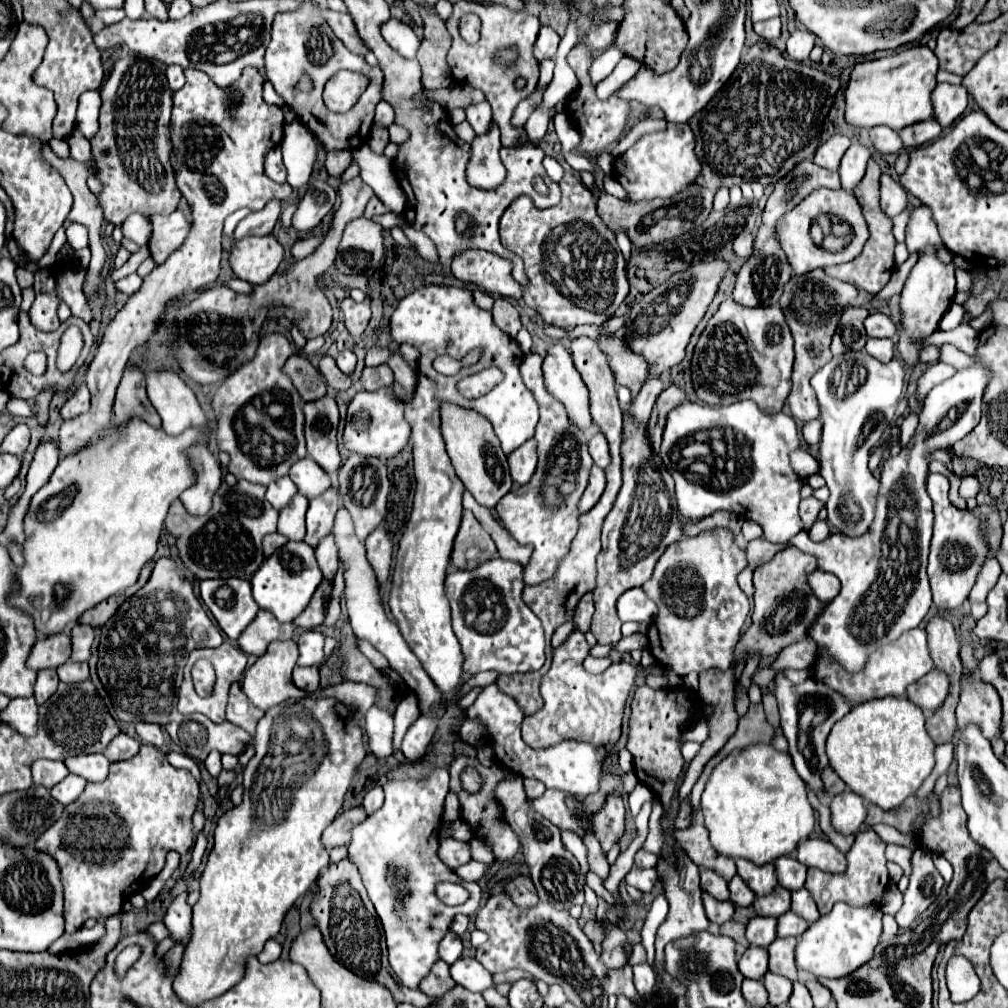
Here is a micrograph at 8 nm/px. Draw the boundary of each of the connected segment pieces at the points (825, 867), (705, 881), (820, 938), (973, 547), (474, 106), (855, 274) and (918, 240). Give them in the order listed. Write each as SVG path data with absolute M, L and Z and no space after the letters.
M807 839L797 847L797 861L827 873L839 873L847 865L845 855L825 839Z
M701 869L701 889L707 891L709 895L713 895L715 899L721 899L721 901L729 899L727 881L711 869Z
M837 903L827 915L821 915L821 919L817 919L801 935L795 951L797 967L813 973L815 977L839 979L849 975L867 963L867 959L871 959L881 935L881 915L881 909L861 909L847 903Z
M931 473L927 479L927 493L933 499L935 509L935 527L933 527L933 541L931 541L931 555L929 555L929 581L933 591L933 603L943 609L961 607L965 597L969 595L975 577L989 555L989 547L981 533L981 521L975 519L969 511L957 509L949 501L950 482L941 473Z
M487 101L471 103L469 107L465 107L465 113L467 113L467 121L471 123L471 127L477 135L487 131L487 127L491 125L491 107Z
M875 159L869 161L867 165L867 173L863 177L863 181L855 187L855 197L863 209L863 217L867 221L867 227L869 227L869 239L861 251L859 257L855 257L853 261L849 263L843 263L843 265L833 265L833 267L827 267L825 273L829 277L835 277L835 279L841 279L845 283L853 283L857 289L863 289L871 295L875 295L879 289L883 289L887 285L887 281L891 279L891 273L893 273L893 249L895 249L895 237L891 233L891 219L887 219L887 215L883 215L881 207L879 207L879 179L881 179L881 167L877 165Z
M923 205L911 213L905 245L907 245L907 251L913 255L917 253L917 249L929 244L935 245L937 249L945 247L937 235L937 227L935 227L935 221L931 219L931 211L927 211L927 207Z

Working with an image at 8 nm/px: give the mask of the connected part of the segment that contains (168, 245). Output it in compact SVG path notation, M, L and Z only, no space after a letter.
M179 209L173 211L171 215L151 215L149 221L153 225L149 251L155 263L161 265L173 251L177 251L185 243L191 223L185 219L185 215Z

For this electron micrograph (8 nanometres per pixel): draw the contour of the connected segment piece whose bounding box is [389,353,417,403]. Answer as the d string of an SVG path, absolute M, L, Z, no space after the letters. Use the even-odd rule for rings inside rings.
M397 353L391 355L389 367L395 373L395 383L405 389L405 399L403 401L405 403L411 403L411 399L415 395L415 387L417 387L417 375L415 375L415 371Z

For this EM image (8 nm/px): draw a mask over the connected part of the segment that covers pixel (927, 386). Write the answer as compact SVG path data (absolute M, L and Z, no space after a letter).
M935 363L935 365L931 365L931 367L921 375L921 379L919 379L919 387L917 387L919 395L925 397L935 385L939 385L939 383L945 381L945 379L949 379L953 373L955 373L955 367L951 367L951 365L945 365L945 363Z

